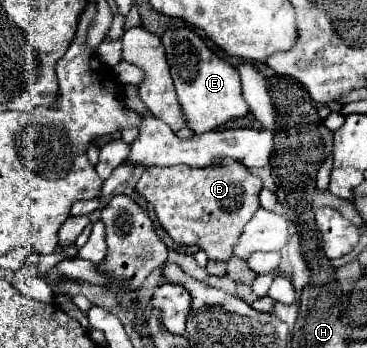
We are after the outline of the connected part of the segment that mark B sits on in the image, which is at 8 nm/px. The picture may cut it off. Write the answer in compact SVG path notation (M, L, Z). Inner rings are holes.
M221 157L215 165L207 167L149 167L135 185L135 191L151 203L173 241L195 245L213 261L229 261L233 257L233 245L241 237L247 221L259 209L261 189L261 179L229 157Z

